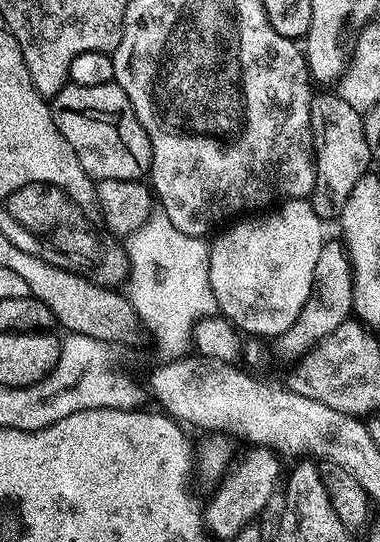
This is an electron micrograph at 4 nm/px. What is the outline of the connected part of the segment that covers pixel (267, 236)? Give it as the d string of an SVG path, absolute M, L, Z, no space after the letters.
M309 199L288 200L279 203L265 214L250 214L245 218L235 219L229 226L223 227L221 229L223 232L219 231L209 241L208 262L210 289L216 298L221 316L247 337L282 337L288 326L292 326L292 322L300 318L300 310L304 310L304 302L308 302L310 297L316 274L316 262L320 258L320 250L324 243L322 228L324 222L316 214L316 210L312 210Z

